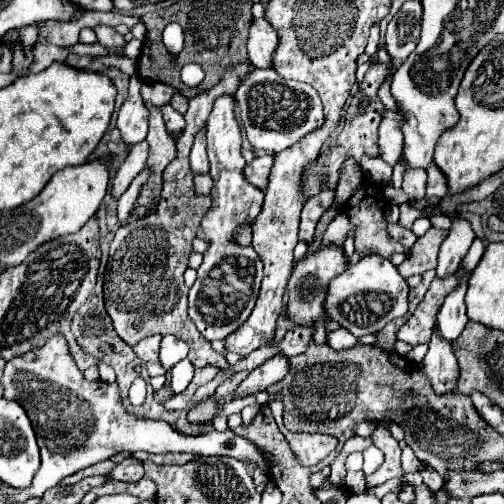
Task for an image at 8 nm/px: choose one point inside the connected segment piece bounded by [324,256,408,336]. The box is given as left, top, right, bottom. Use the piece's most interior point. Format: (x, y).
(376, 274)

